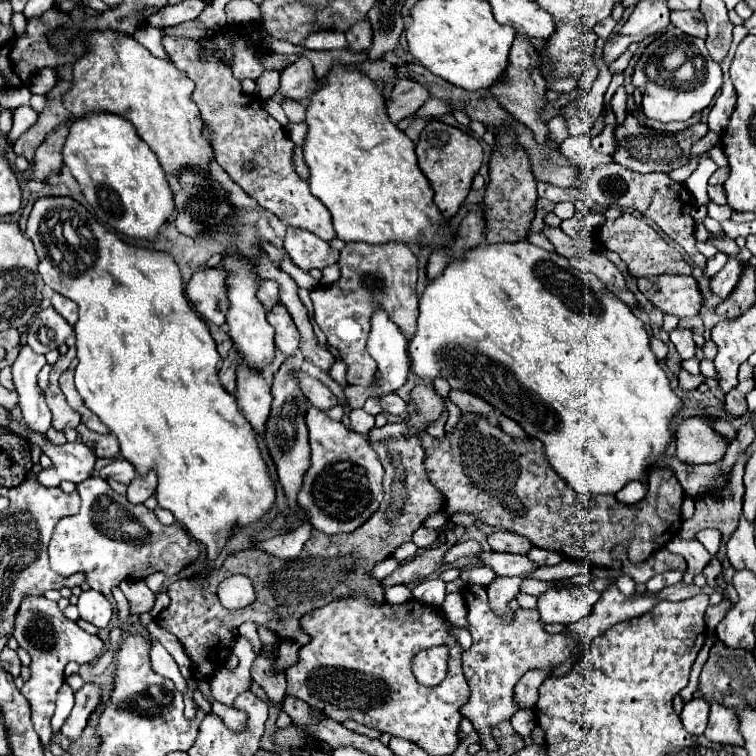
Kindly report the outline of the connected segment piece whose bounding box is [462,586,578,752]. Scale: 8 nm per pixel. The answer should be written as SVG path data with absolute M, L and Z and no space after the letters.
M470 586L470 590L464 592L464 598L473 644L470 650L462 654L464 674L472 690L468 704L462 708L462 716L472 720L474 728L482 736L480 744L488 752L492 752L496 748L496 740L490 734L492 724L512 718L512 714L520 708L514 700L514 686L518 684L518 680L530 668L554 668L562 664L574 654L574 648L578 648L578 644L570 644L570 640L566 640L566 630L562 630L560 634L548 634L536 608L518 610L514 622L502 624L502 620L498 620L498 616L490 612L484 586Z

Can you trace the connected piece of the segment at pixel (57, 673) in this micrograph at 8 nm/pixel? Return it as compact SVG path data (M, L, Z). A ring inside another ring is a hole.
M28 596L26 600L22 600L22 606L18 610L16 624L14 624L14 638L18 640L20 648L24 648L32 656L32 664L30 664L32 678L22 686L20 692L32 706L32 722L34 722L36 734L40 736L42 746L48 746L52 738L50 718L54 714L56 692L62 686L64 666L68 662L78 662L78 664L92 662L96 656L102 654L104 642L98 636L92 636L82 628L78 628L76 622L68 620L60 612L56 602L44 596Z

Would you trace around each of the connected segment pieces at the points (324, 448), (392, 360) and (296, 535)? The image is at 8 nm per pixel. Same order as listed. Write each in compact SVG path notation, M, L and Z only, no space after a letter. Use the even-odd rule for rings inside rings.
M308 406L306 424L312 454L302 490L298 492L298 506L306 512L306 520L324 534L354 532L378 510L382 502L384 468L362 434L356 434L342 422L328 418L326 412Z
M378 310L374 316L372 316L372 330L370 330L370 336L368 336L368 354L376 360L378 364L378 376L374 380L374 384L370 388L356 388L356 386L350 386L352 390L348 392L348 398L352 400L354 406L362 406L370 396L384 396L384 394L390 394L390 392L396 392L398 388L404 386L406 378L408 378L408 370L410 370L410 358L408 358L408 340L402 336L400 328L390 322L388 314L384 310Z
M302 522L296 530L276 536L276 538L270 538L270 540L264 540L264 542L258 542L256 546L264 548L266 552L270 552L282 560L296 558L302 550L304 542L310 538L310 530L312 530L312 526L308 522Z

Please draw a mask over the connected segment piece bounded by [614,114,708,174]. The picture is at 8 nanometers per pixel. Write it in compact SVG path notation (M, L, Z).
M628 114L626 122L616 130L618 138L618 154L614 154L614 160L622 164L624 168L630 168L632 172L648 174L648 172L672 172L688 162L688 152L694 142L698 142L704 134L708 132L708 124L698 122L692 124L690 130L678 132L678 134L664 134L664 132L654 132L652 128L642 126L636 116Z

